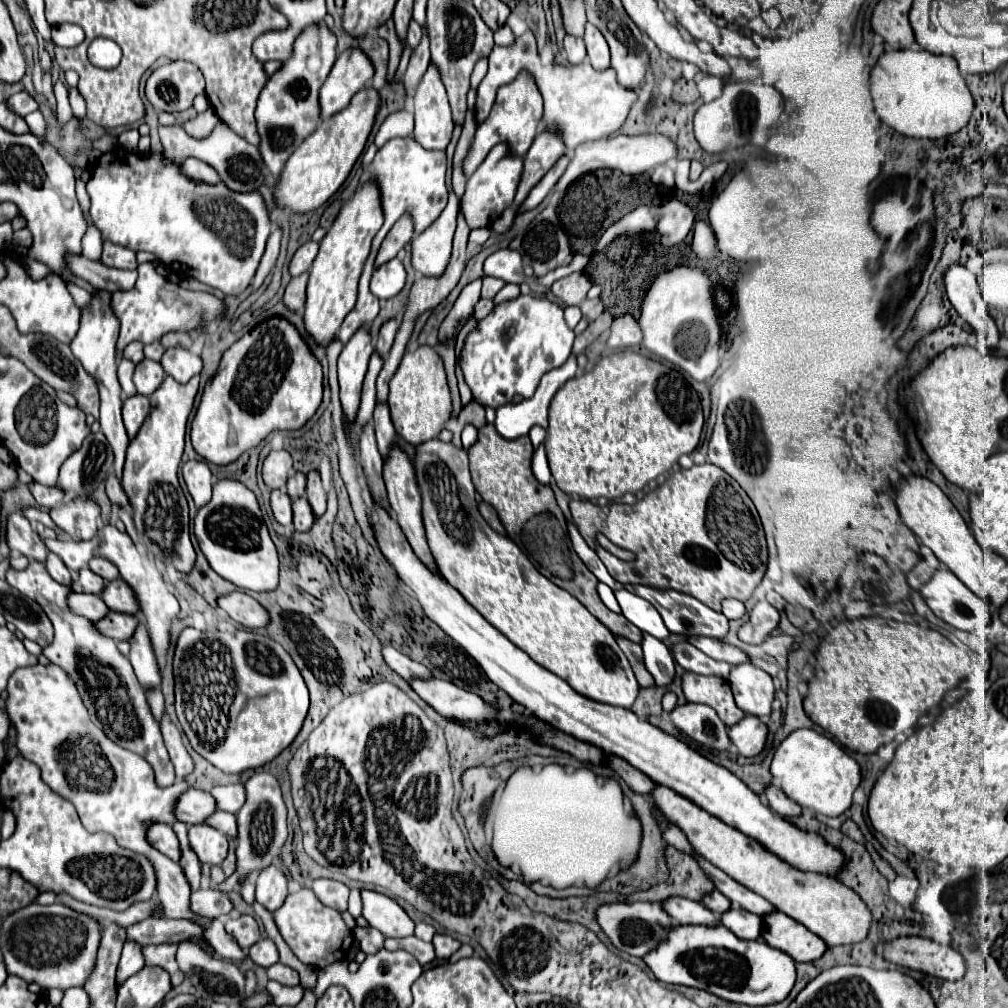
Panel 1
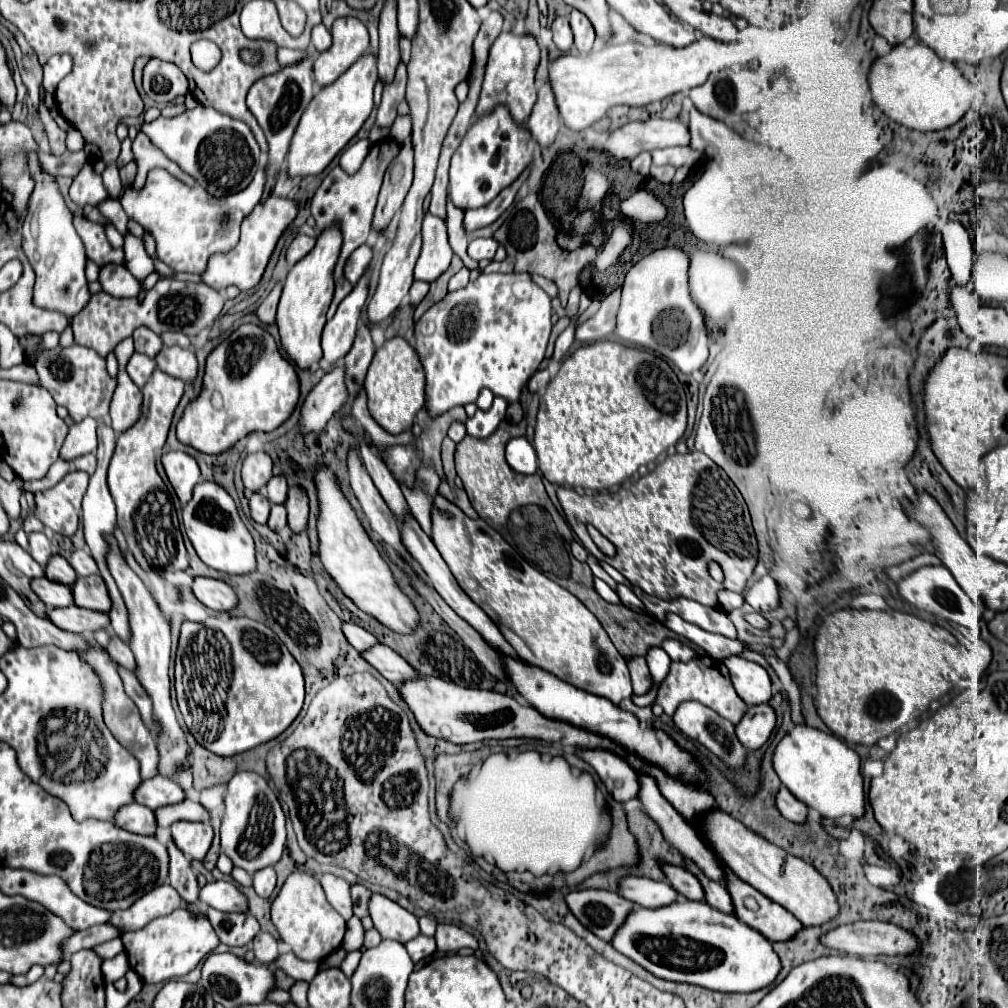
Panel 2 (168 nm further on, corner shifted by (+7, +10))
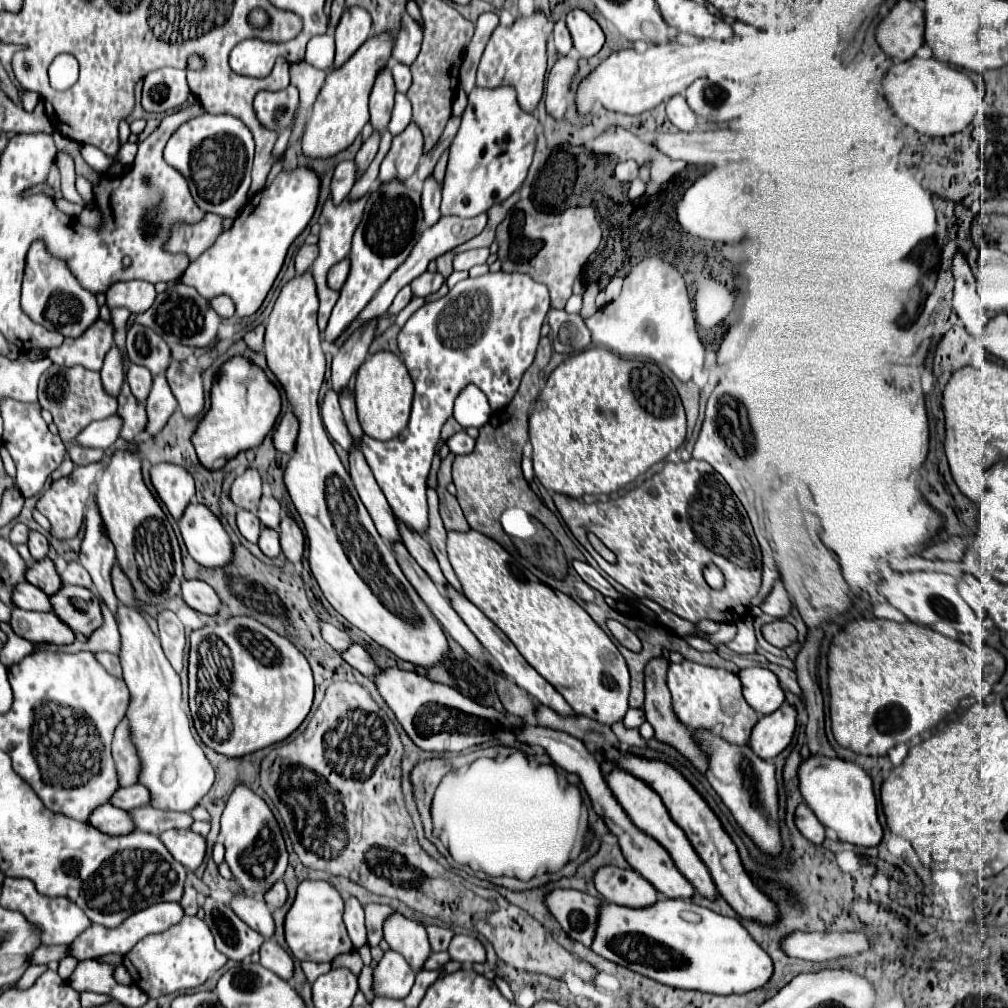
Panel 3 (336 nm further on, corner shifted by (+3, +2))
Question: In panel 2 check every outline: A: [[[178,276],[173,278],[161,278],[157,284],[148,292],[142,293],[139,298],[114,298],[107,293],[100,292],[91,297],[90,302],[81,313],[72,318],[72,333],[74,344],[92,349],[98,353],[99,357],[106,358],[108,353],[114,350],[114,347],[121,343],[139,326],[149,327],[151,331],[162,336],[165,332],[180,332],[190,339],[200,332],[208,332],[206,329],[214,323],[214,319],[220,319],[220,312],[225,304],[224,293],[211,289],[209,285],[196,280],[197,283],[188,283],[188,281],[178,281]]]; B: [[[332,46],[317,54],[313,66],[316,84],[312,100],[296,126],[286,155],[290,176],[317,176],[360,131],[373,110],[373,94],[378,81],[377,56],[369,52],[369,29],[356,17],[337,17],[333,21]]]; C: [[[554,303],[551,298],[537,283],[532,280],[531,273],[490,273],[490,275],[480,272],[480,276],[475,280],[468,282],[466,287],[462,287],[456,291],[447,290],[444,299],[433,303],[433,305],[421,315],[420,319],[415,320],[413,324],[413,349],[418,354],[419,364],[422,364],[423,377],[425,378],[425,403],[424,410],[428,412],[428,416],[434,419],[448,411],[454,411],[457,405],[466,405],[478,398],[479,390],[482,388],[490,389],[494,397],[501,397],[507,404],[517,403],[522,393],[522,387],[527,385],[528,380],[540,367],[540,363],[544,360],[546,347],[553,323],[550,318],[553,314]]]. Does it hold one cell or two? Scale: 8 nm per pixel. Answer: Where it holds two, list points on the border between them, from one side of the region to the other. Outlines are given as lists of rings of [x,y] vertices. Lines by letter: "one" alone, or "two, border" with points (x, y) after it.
A: one
B: two, border (368, 52), (364, 52), (332, 82), (316, 87)
C: one

